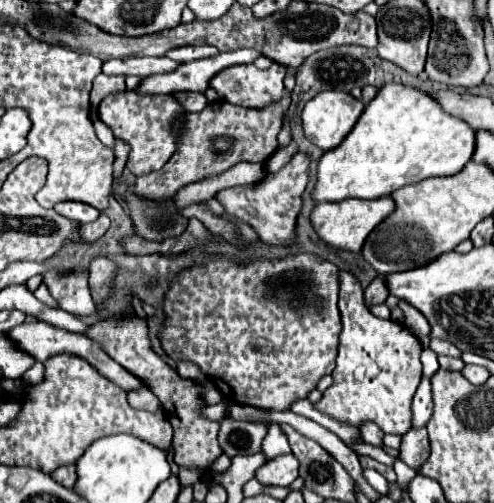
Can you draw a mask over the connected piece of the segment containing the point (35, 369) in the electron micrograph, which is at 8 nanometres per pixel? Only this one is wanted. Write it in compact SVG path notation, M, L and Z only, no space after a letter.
M36 362L24 373L22 378L33 385L42 382L44 379L44 364L41 362Z

